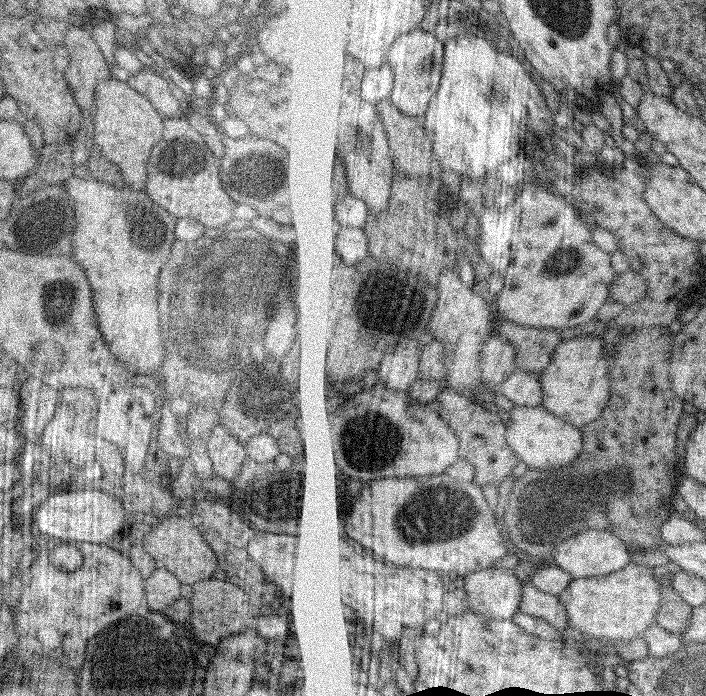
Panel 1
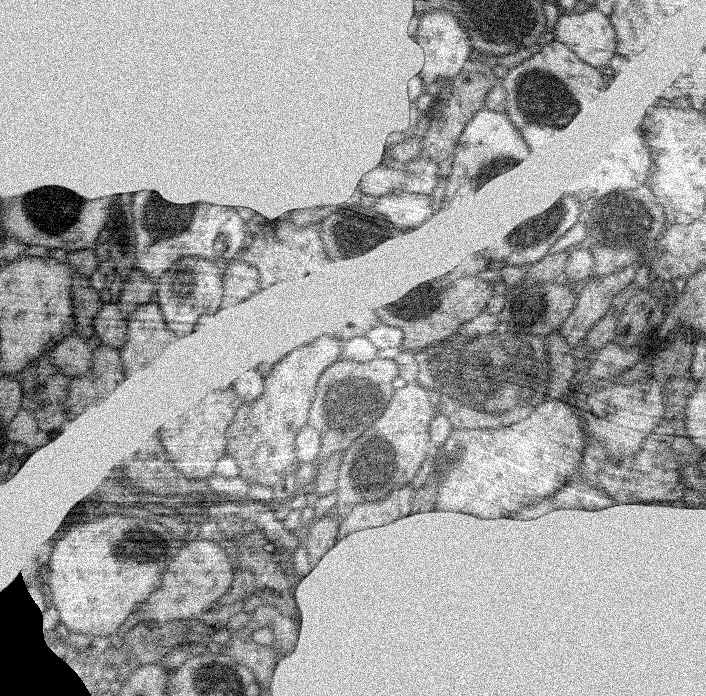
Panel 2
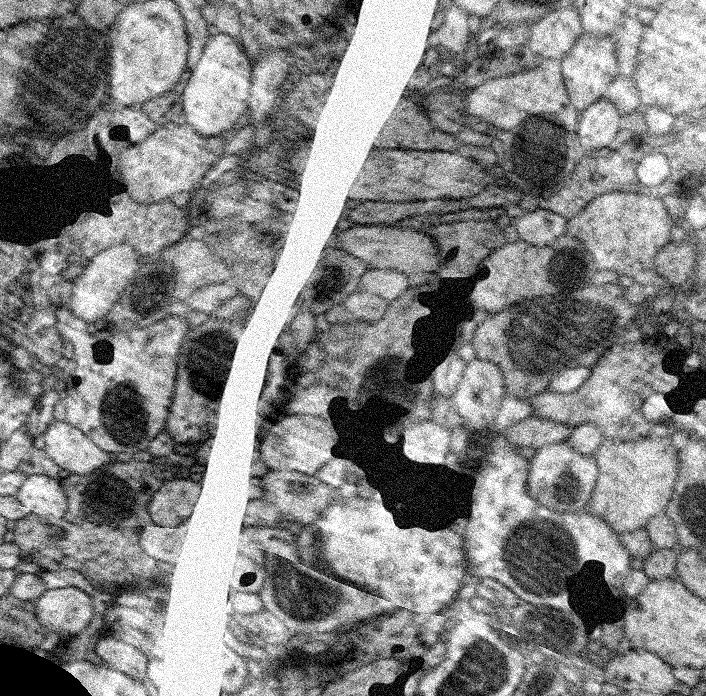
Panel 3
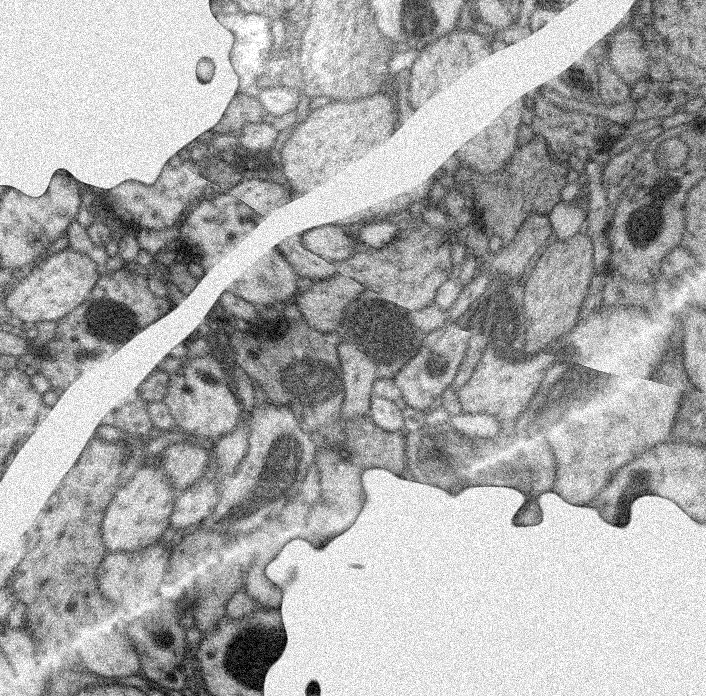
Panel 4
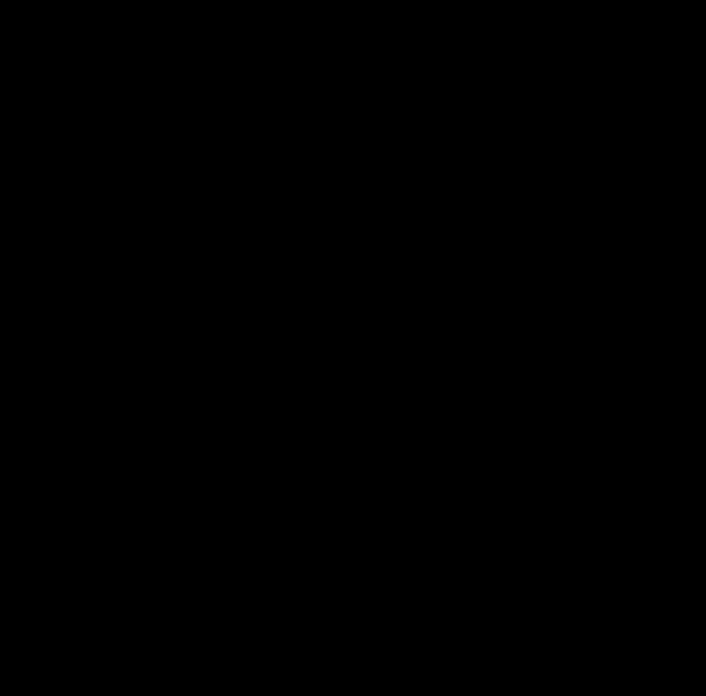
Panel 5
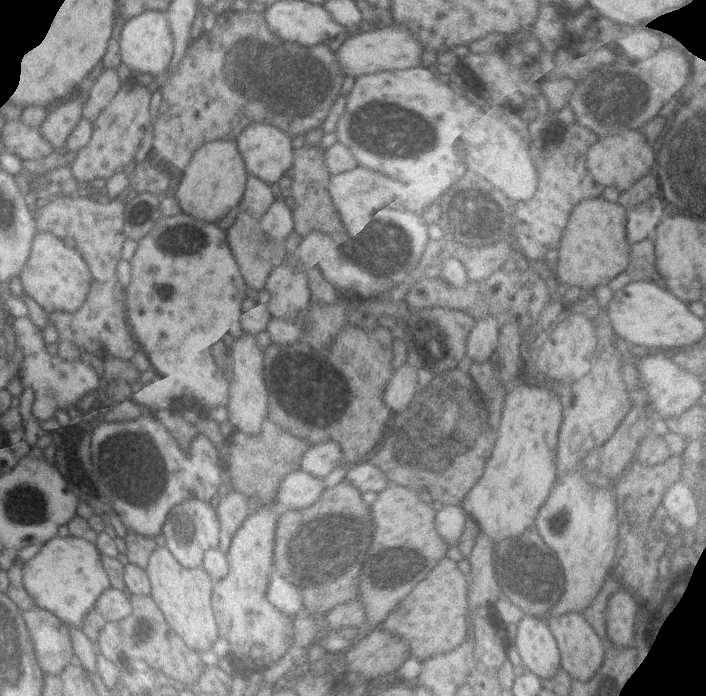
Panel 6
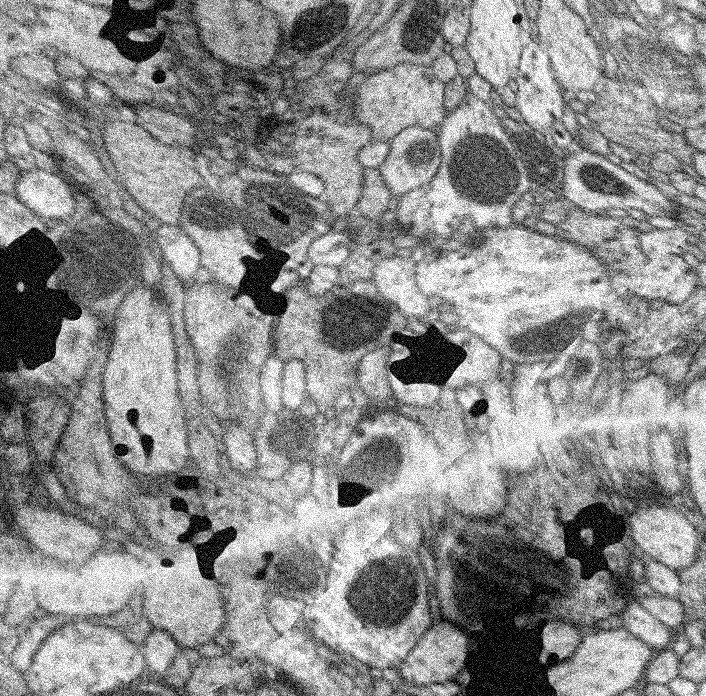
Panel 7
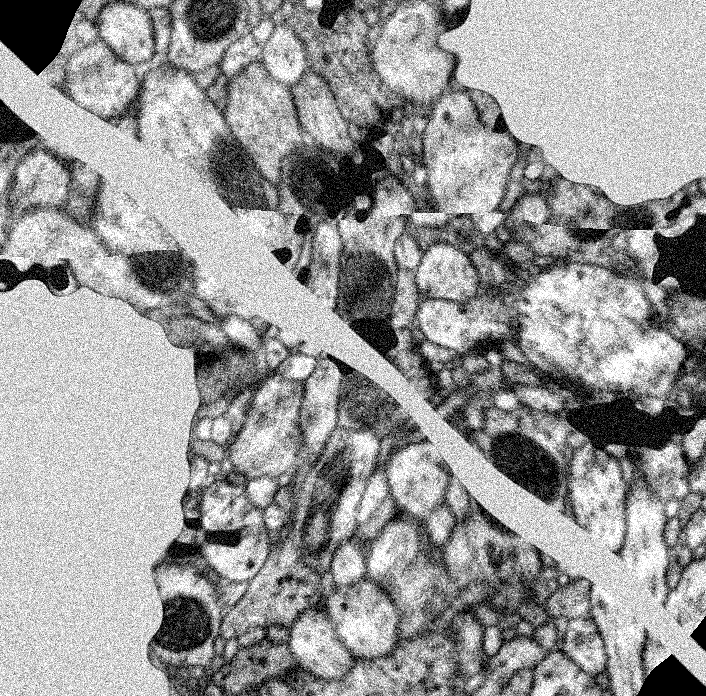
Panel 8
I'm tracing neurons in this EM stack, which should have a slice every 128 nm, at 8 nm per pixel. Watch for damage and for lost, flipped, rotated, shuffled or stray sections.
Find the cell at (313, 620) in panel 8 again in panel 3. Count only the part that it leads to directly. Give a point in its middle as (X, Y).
(179, 498)

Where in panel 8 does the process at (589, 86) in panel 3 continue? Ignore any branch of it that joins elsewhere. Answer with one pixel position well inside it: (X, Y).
(100, 82)

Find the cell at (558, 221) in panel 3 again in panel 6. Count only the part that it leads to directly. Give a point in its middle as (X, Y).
(450, 522)

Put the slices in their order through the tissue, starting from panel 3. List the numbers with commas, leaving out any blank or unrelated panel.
3, 7, 6, 2, 1, 4, 8

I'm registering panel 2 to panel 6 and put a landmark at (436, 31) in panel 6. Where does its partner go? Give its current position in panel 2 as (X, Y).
(624, 48)

